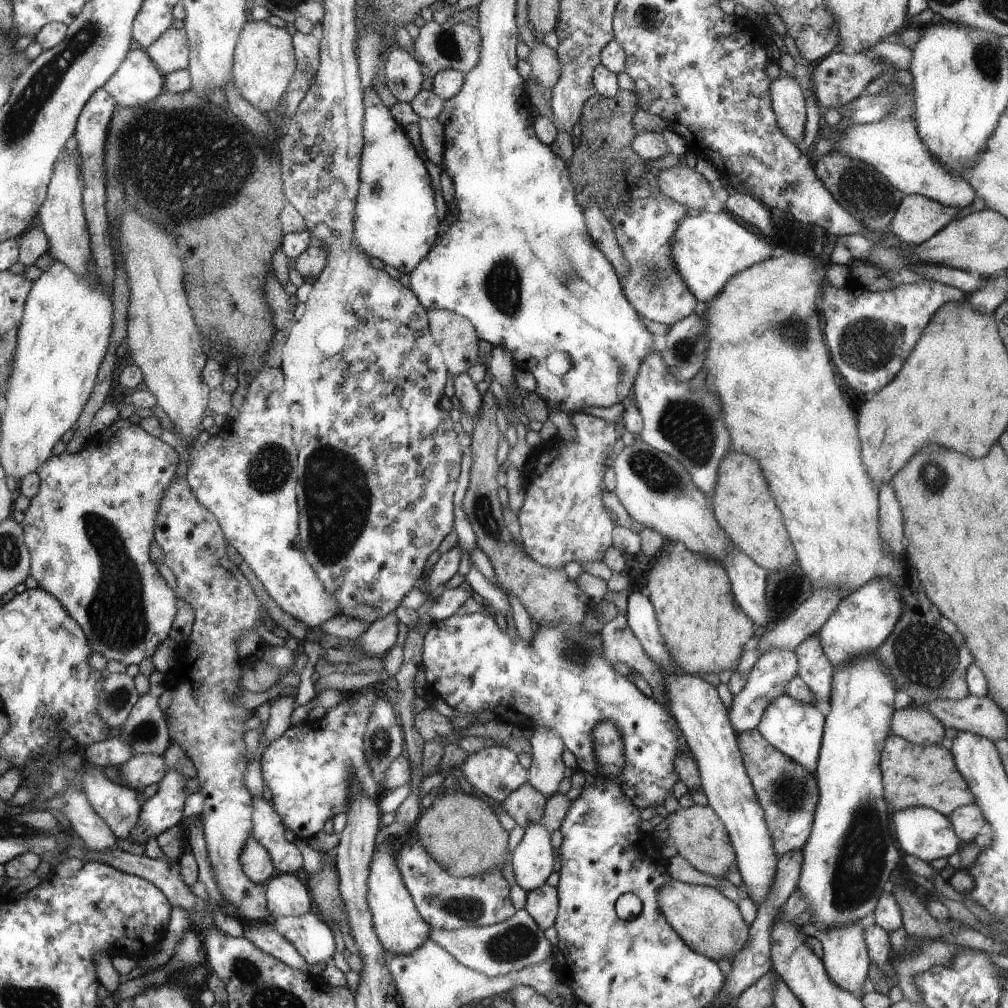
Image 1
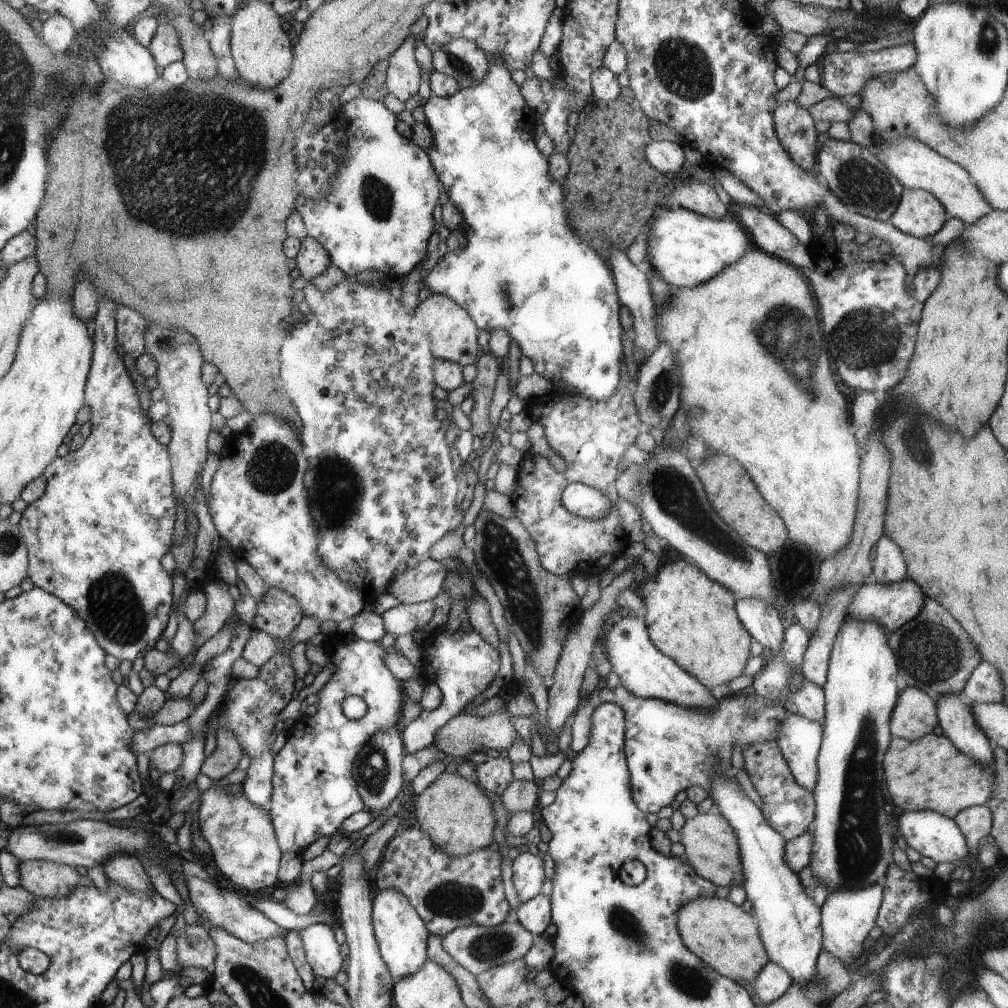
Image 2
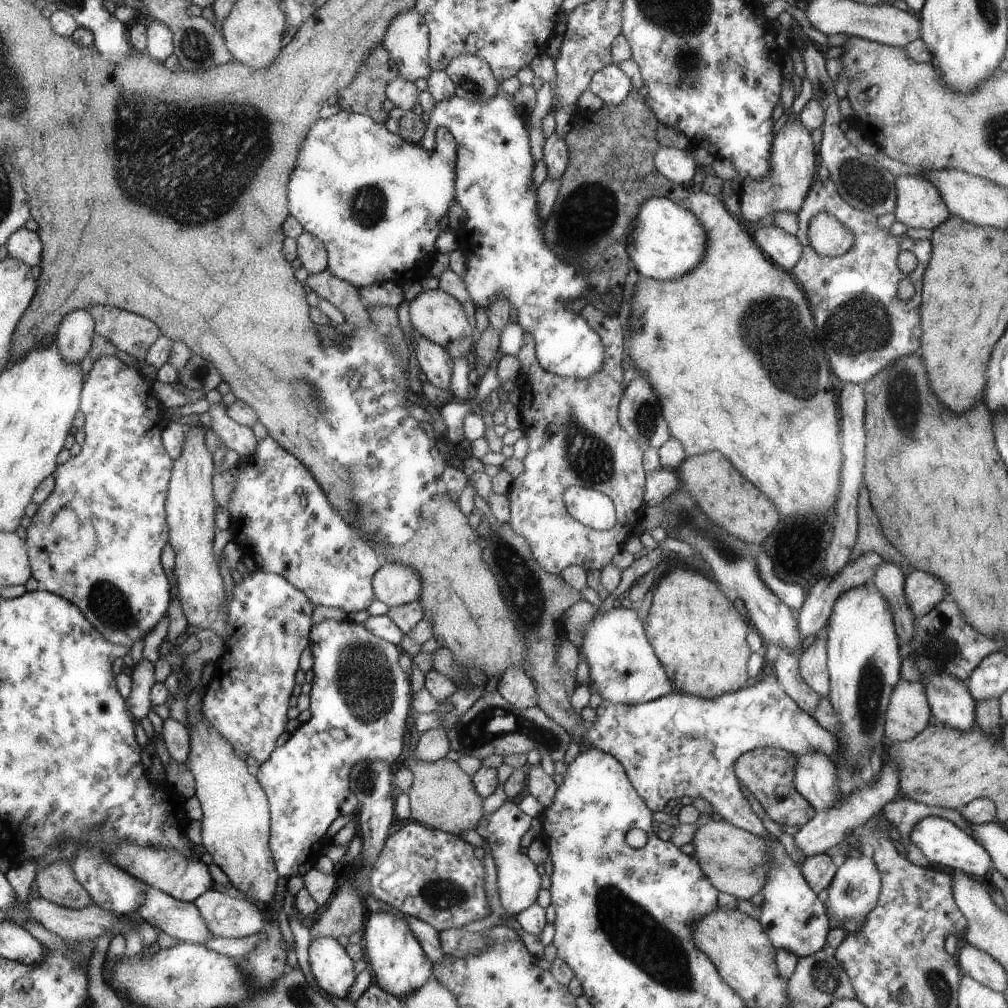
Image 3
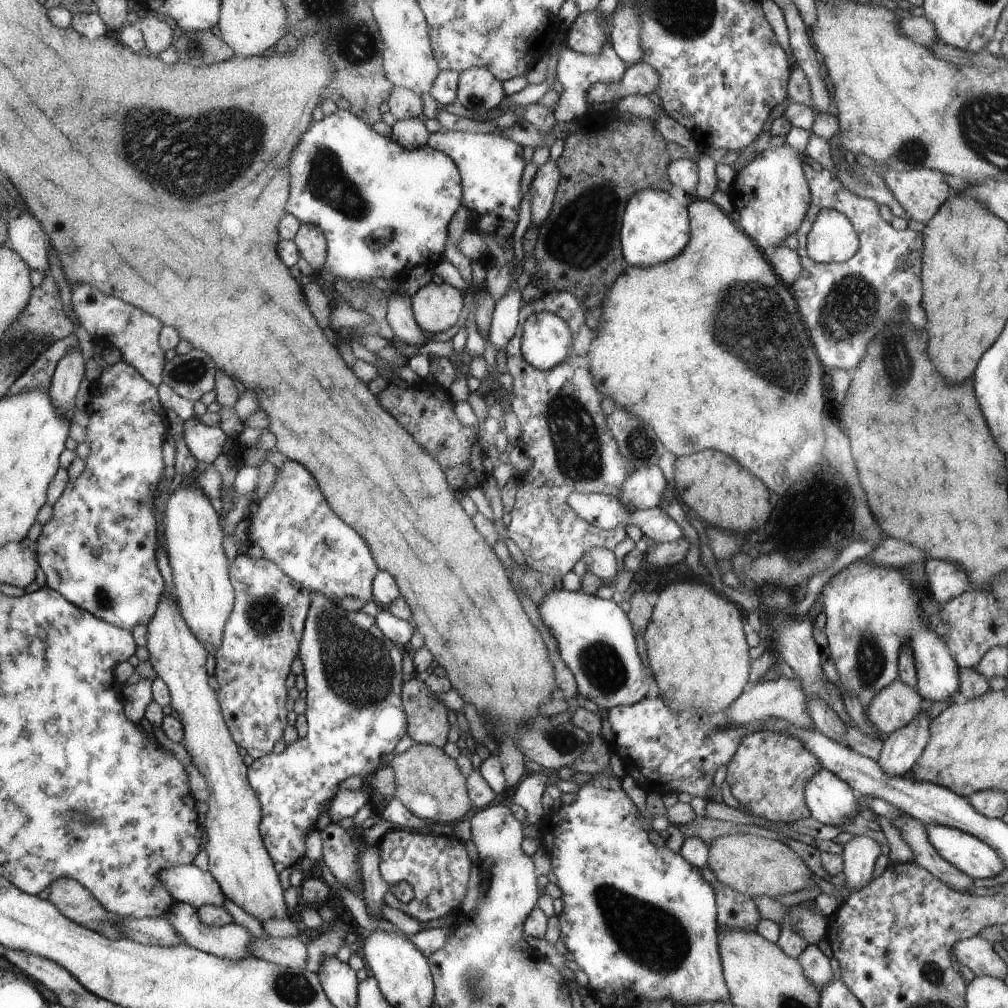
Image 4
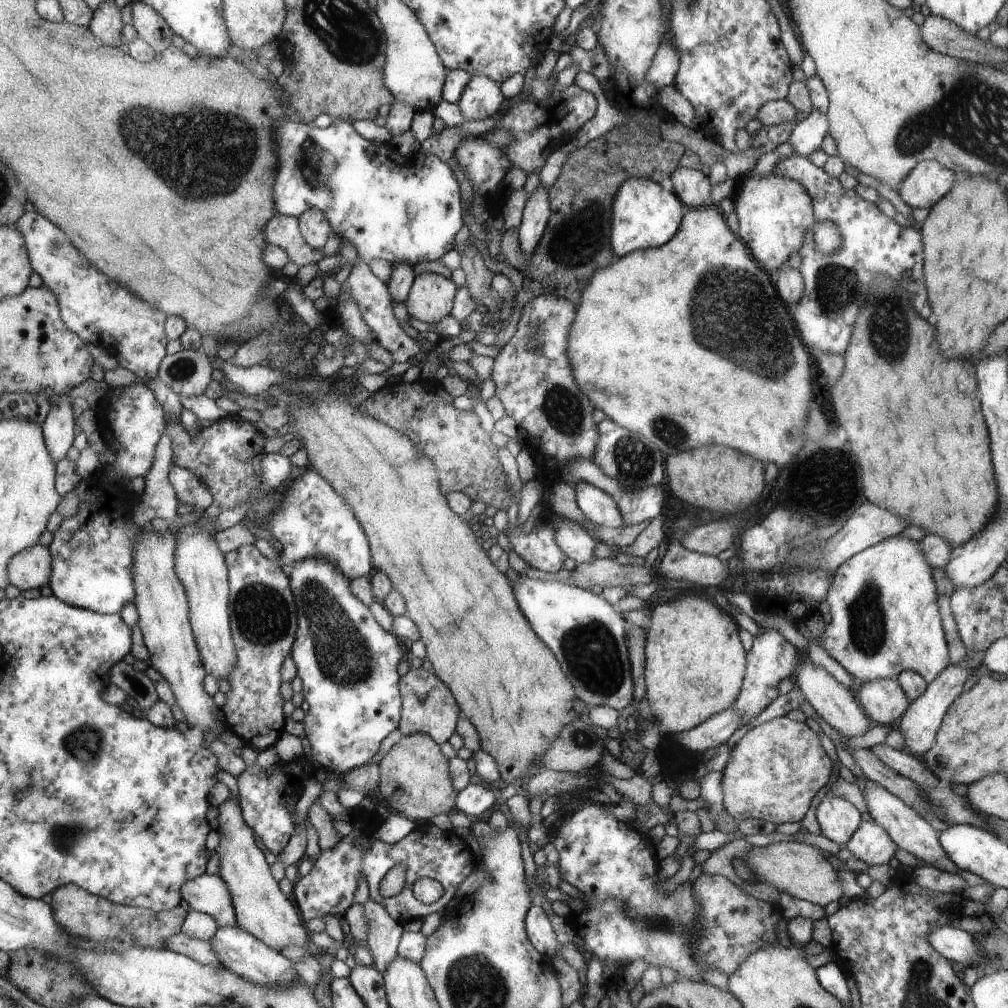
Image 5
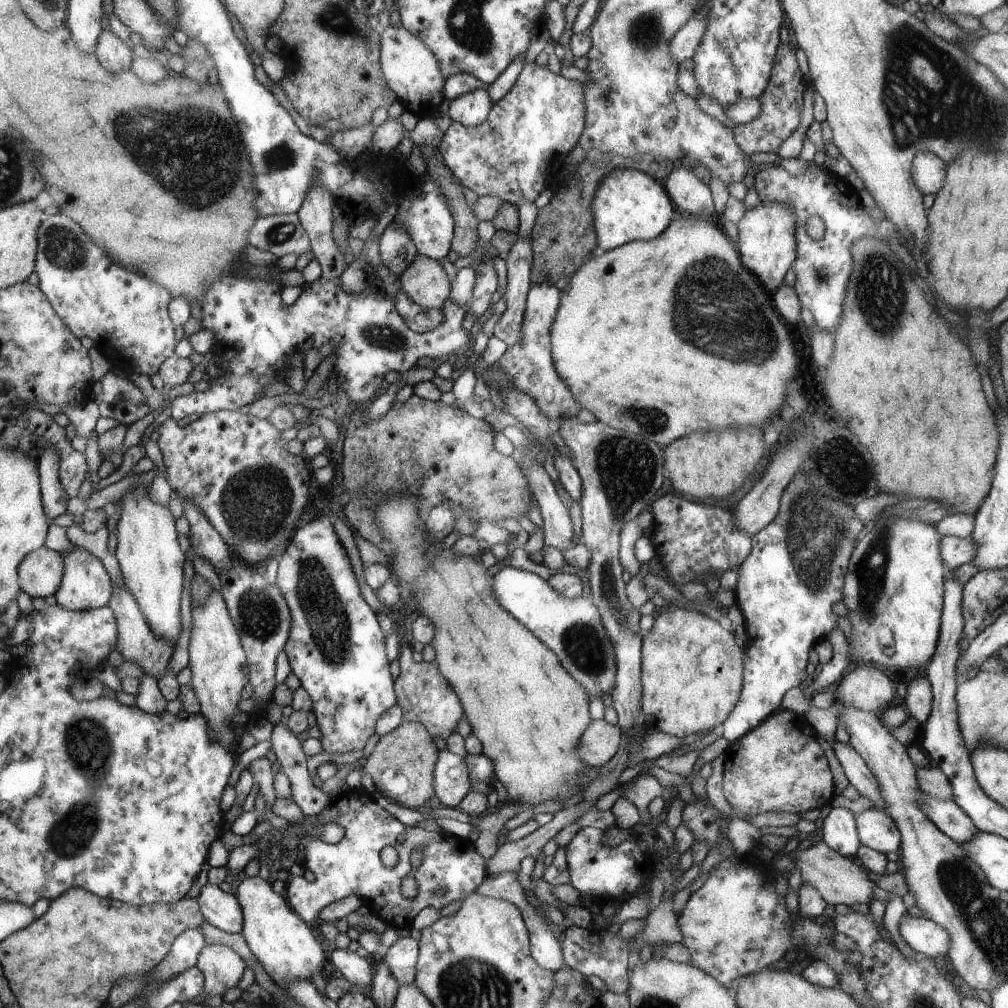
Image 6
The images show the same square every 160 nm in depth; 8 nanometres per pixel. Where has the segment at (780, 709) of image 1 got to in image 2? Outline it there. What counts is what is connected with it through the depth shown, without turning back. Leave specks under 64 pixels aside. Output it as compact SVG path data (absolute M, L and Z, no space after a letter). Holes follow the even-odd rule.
M787 710L775 741L790 764L795 781L813 794L819 776L818 758L823 744L823 726Z

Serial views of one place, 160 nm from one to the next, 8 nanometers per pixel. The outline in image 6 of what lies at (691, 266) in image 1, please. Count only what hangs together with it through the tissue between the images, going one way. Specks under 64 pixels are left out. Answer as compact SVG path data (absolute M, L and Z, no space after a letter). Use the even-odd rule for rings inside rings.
M614 169L610 171L596 189L591 213L599 250L611 251L632 241L650 240L662 234L674 220L671 197L650 176L636 169Z

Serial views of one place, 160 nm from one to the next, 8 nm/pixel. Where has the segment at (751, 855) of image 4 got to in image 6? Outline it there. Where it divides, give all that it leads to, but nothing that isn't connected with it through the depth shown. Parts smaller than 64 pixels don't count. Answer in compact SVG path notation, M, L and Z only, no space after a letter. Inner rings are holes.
M818 841L796 859L795 870L800 870L803 884L809 884L818 890L827 904L846 904L849 907L854 904L867 904L874 901L872 886L874 883L866 874L866 869L860 866L853 858L845 857L839 852L832 850L824 841Z

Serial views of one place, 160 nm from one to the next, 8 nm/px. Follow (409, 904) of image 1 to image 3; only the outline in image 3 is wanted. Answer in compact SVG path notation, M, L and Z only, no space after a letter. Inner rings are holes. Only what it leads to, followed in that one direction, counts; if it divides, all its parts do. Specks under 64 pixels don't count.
M374 913L365 920L363 928L364 956L370 962L370 970L376 978L376 984L401 1001L422 989L431 980L433 962L423 945L407 925L405 916L398 917L393 913Z

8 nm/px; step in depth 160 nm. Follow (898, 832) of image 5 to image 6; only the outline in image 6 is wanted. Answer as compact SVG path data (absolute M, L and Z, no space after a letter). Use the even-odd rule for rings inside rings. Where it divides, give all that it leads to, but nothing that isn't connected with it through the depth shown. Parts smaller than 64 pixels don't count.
M836 738L831 742L831 747L836 753L836 758L840 761L849 783L857 788L860 795L870 798L875 809L886 812L878 781L858 751L850 743L842 743Z

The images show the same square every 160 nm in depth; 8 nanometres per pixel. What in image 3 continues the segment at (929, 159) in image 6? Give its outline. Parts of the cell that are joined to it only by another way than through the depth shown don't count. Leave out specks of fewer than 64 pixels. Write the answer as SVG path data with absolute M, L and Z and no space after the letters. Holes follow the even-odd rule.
M901 175L895 180L895 187L897 199L894 214L908 228L933 230L951 215L939 190L926 177Z

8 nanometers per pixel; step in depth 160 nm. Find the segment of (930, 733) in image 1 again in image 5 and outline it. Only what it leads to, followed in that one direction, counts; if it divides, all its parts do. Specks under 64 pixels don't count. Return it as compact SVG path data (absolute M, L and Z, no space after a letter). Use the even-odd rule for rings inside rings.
M876 679L860 684L855 696L875 725L896 726L910 704L897 679Z

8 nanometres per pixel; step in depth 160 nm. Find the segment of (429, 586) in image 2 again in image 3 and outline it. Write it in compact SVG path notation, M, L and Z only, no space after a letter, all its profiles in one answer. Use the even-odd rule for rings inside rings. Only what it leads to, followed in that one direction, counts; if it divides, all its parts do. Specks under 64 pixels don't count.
M383 561L382 568L374 574L375 598L388 607L414 602L421 591L421 580L407 566Z

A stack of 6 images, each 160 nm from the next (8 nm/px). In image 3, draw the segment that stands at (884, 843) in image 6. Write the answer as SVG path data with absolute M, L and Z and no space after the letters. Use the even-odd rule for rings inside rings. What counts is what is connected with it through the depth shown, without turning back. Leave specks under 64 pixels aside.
M861 852L846 856L844 863L837 868L829 884L828 912L839 919L840 926L847 918L863 922L866 915L876 906L881 891L881 874L873 858Z

